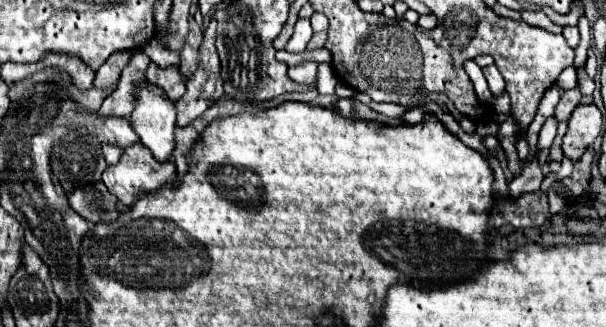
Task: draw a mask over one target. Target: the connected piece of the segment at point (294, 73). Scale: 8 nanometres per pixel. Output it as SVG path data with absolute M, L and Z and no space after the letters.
M305 61L305 63L293 65L293 67L289 67L289 75L297 83L313 85L317 81L317 63L315 61Z

